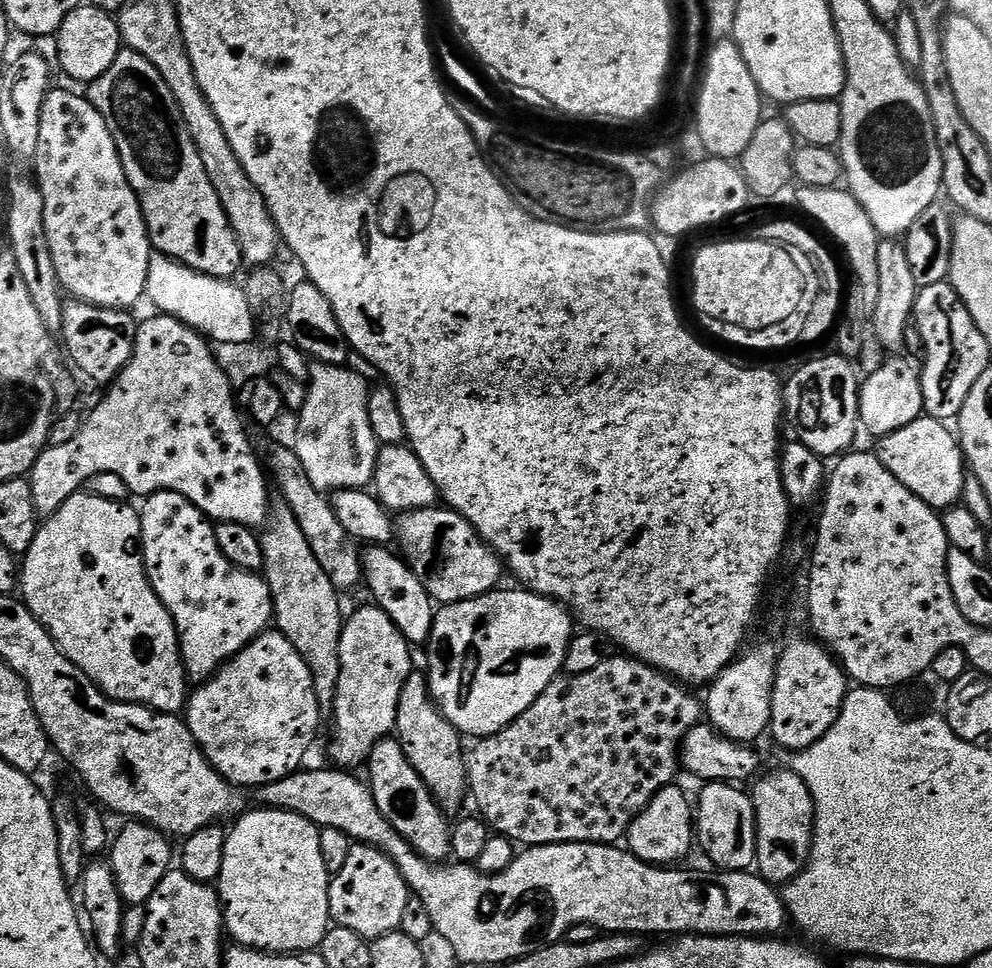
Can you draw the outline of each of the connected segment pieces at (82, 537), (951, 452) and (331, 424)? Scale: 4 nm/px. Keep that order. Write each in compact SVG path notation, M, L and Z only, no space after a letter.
M83 490L69 498L54 515L41 523L30 550L24 553L18 572L18 592L21 592L22 603L52 635L61 654L74 662L86 678L93 680L104 695L123 704L143 704L155 712L180 714L185 711L190 695L180 639L170 610L162 606L148 580L140 547L140 514L130 505L98 498Z
M921 414L910 426L902 426L902 430L894 430L890 434L879 437L878 446L875 445L874 451L882 466L906 486L922 502L926 502L930 507L943 510L951 508L961 503L964 495L964 477L966 475L966 461L963 452L960 450L960 442L955 431L952 432L947 423L942 420L935 420L933 416Z
M312 364L312 378L307 385L306 402L299 410L296 424L294 450L306 470L306 478L314 482L316 489L325 494L341 492L343 488L367 489L372 482L376 449L374 430L370 430L368 417L369 381L364 380L347 366L339 364Z

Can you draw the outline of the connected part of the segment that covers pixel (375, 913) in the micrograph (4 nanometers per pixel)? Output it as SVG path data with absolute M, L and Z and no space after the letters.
M356 842L351 845L342 870L331 877L328 886L330 920L333 925L354 930L354 934L362 934L371 942L399 929L409 898L408 883L391 858L372 844Z

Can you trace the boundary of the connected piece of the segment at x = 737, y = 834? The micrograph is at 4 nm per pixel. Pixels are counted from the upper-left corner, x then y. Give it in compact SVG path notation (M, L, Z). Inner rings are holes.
M708 782L703 785L700 797L694 800L694 836L698 848L708 855L713 869L722 872L746 872L756 863L756 811L752 797L743 787L732 782Z

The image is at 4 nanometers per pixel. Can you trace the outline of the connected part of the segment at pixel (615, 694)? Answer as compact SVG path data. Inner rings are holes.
M616 654L613 660L608 658L601 659L598 666L594 666L594 670L586 670L586 674L578 674L577 676L569 676L567 674L561 675L559 678L552 681L550 686L546 686L543 694L529 706L520 717L514 722L510 722L510 726L506 726L498 734L493 736L485 736L477 739L476 744L472 750L467 753L467 768L468 768L468 792L470 793L471 803L476 803L475 811L478 813L481 820L488 825L493 833L506 837L517 846L535 846L538 844L614 844L619 845L621 841L627 837L628 827L632 825L632 819L636 817L642 810L646 808L648 803L654 798L654 794L658 794L658 790L669 787L673 783L672 780L676 776L676 768L678 772L678 753L680 750L680 743L686 738L686 734L696 724L701 723L702 720L702 700L696 696L691 696L689 689L681 684L679 680L673 680L672 677L667 676L665 672L660 672L656 668L651 668L649 664L644 664L641 660L637 660L627 654Z

